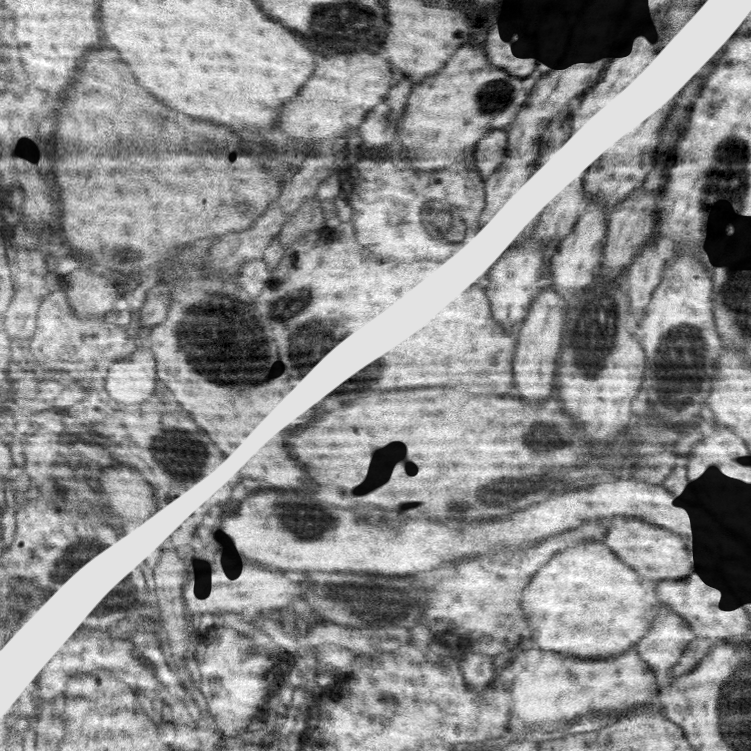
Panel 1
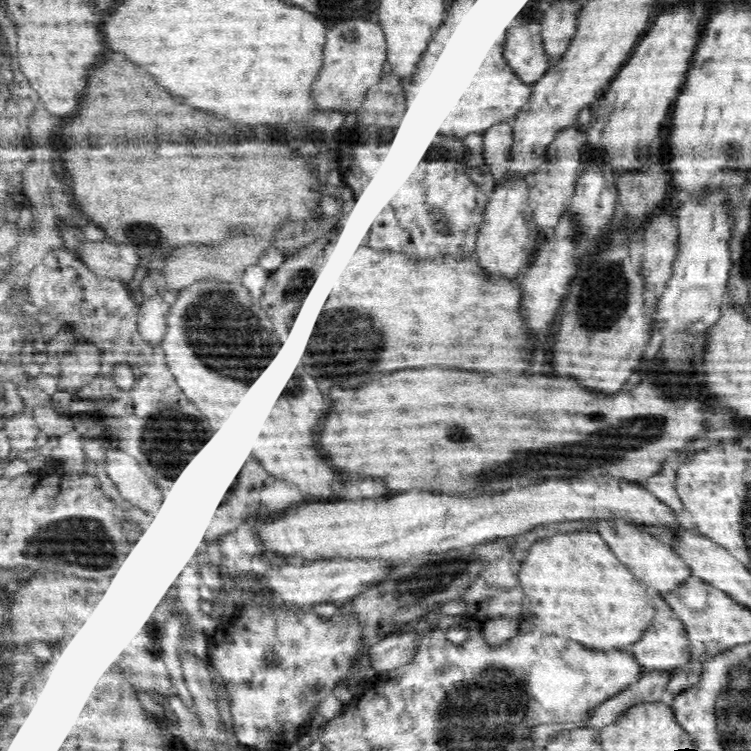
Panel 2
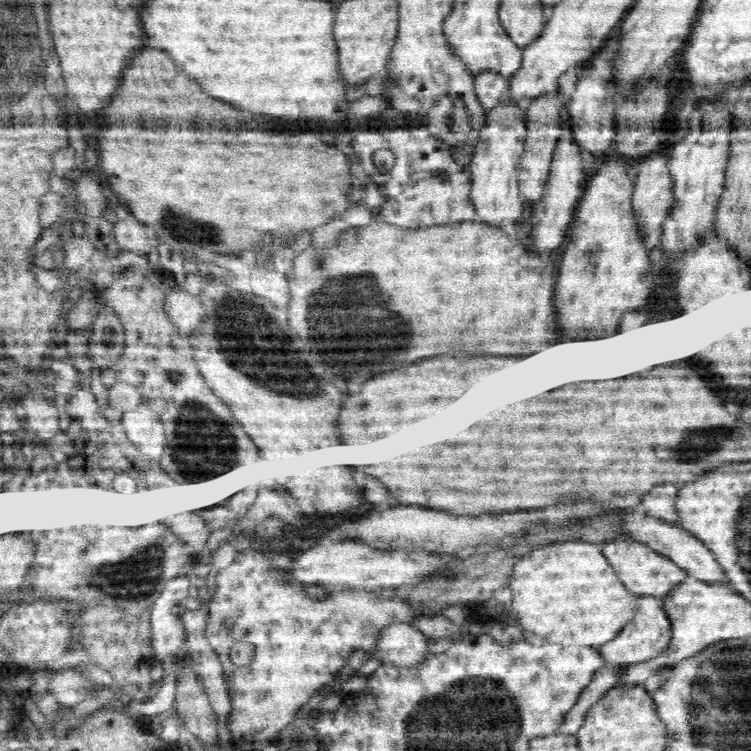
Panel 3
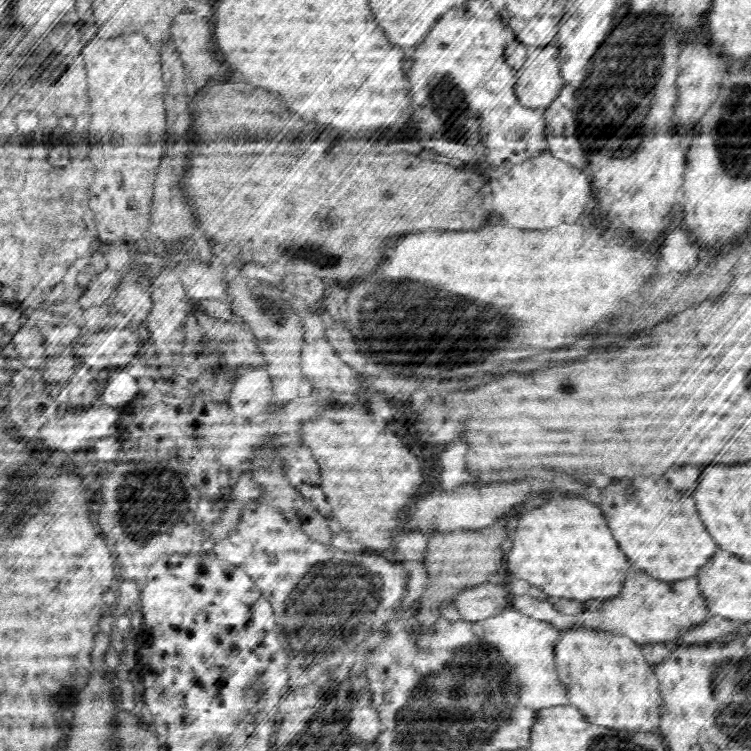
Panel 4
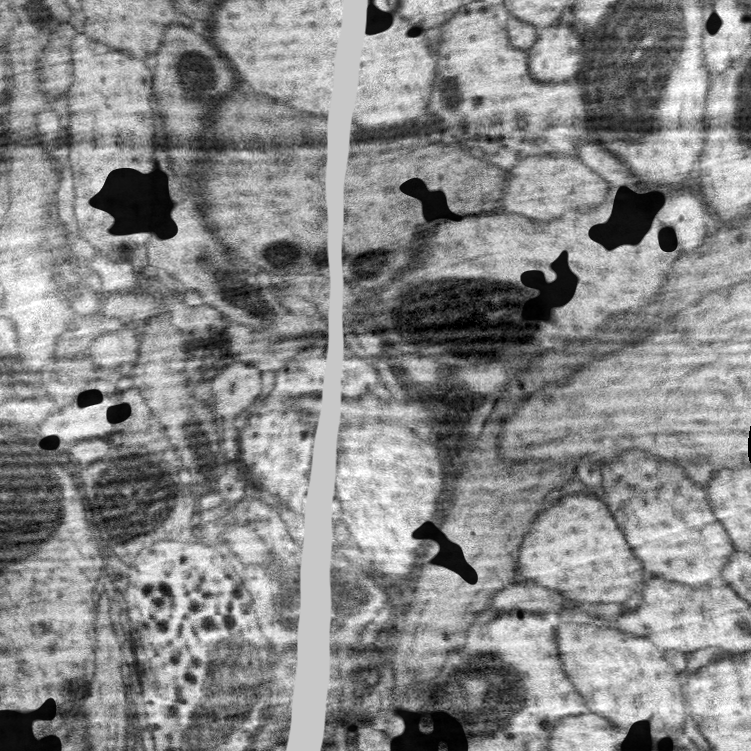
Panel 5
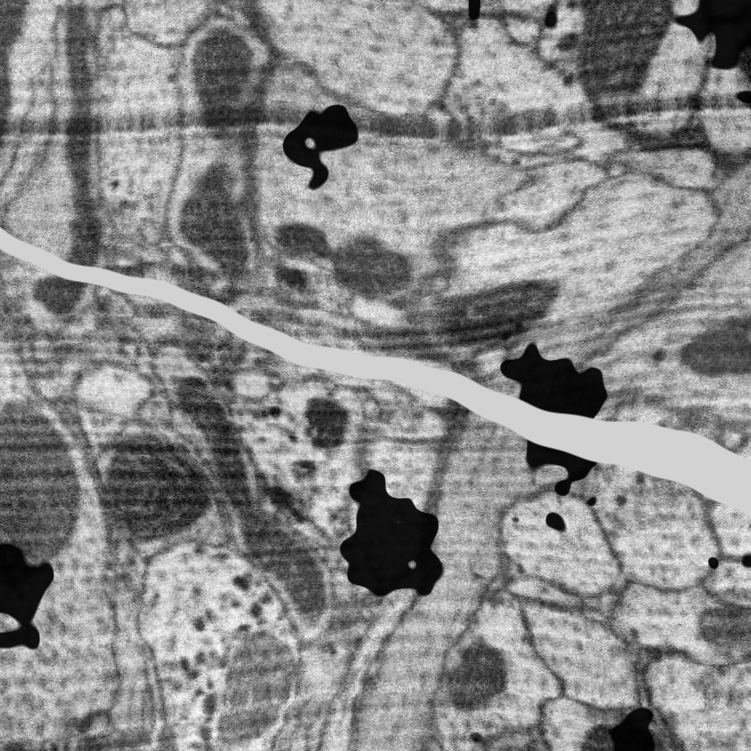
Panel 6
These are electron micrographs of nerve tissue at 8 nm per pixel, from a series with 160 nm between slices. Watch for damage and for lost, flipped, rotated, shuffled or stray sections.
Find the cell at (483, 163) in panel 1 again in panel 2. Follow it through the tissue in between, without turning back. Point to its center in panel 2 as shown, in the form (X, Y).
(499, 138)

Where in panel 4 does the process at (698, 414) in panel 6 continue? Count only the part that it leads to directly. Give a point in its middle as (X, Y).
(659, 528)

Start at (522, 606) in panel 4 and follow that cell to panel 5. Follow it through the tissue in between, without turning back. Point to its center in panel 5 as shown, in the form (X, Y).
(676, 617)

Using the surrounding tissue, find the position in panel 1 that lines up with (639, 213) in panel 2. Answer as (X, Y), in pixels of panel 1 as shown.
(639, 215)

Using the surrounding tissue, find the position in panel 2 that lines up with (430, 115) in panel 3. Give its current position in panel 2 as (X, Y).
(446, 146)

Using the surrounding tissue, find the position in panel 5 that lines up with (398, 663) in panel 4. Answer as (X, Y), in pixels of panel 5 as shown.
(396, 668)

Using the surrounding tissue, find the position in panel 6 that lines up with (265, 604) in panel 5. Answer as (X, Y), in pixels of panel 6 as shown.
(295, 612)

